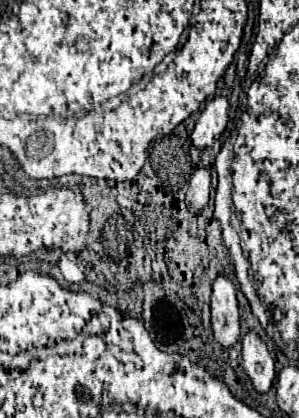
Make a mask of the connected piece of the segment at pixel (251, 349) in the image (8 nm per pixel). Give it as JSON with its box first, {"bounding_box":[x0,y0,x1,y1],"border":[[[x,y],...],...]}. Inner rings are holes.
{"bounding_box":[243,330,275,392],"border":[[[249,330],[243,340],[243,368],[253,380],[257,392],[267,392],[275,380],[273,358],[267,350],[267,344],[259,338],[255,330]]]}

